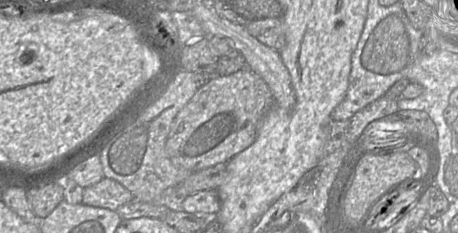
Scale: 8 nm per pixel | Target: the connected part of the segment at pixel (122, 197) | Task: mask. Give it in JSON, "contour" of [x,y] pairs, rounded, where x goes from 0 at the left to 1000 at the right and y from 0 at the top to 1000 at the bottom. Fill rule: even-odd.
{"contour":[[[227,760],[181,815],[179,871],[205,888],[255,901],[290,858],[288,828],[258,777]]]}

